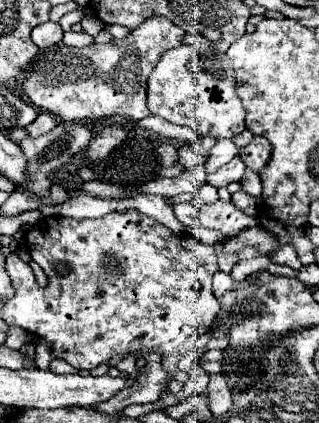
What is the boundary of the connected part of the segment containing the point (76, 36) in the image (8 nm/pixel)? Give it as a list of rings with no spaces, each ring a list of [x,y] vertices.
[[[67,31],[67,33],[63,35],[63,43],[65,43],[65,45],[71,45],[71,47],[85,47],[85,45],[91,45],[91,43],[93,43],[93,37],[87,35],[85,31],[81,31],[81,33]]]

